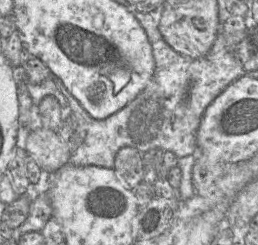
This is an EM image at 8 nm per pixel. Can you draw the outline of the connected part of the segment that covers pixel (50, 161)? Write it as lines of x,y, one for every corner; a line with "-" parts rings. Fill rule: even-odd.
38,128
28,134
25,151
48,174
68,164
71,156
69,146
59,134
46,128

